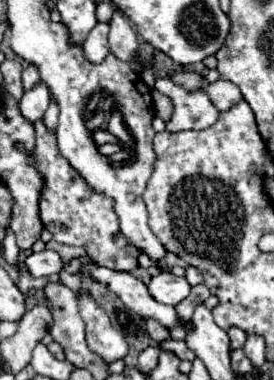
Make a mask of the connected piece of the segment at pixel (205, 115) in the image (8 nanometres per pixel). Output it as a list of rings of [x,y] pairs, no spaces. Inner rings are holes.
[[[156,79],[156,91],[170,97],[174,103],[174,113],[166,123],[168,131],[186,131],[186,129],[206,129],[216,123],[220,111],[212,105],[206,91],[188,93],[170,79]]]

